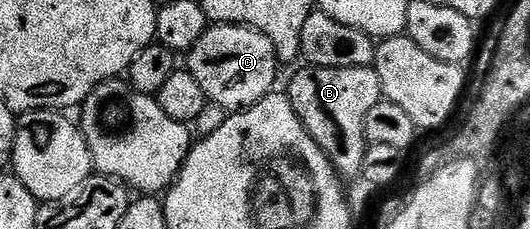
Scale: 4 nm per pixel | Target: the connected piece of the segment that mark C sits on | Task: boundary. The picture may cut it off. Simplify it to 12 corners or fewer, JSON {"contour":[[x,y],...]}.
{"contour":[[241,24],[207,27],[188,70],[230,114],[275,91],[272,42]]}

